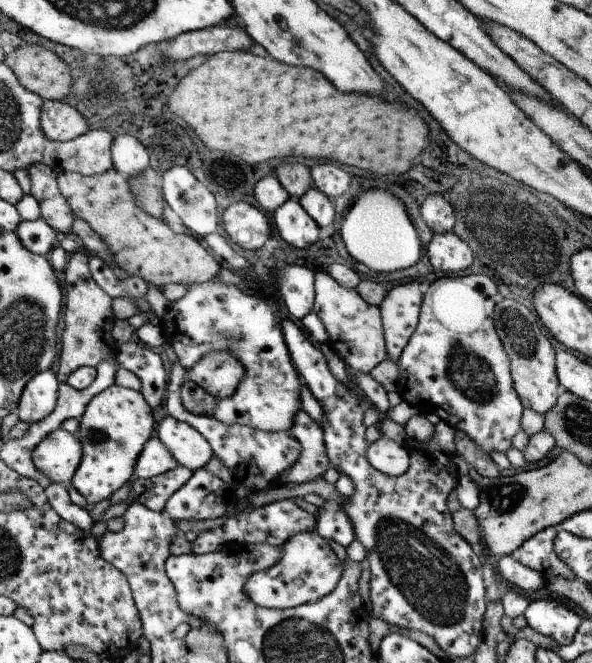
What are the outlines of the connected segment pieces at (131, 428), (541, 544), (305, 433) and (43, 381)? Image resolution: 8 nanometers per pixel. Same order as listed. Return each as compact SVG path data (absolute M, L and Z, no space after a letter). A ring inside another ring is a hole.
M114 384L90 402L78 422L80 426L76 434L83 443L83 460L69 485L76 488L88 503L96 504L110 498L130 480L132 470L136 470L136 462L152 436L154 418L141 391Z
M561 525L545 528L528 538L511 555L524 566L540 572L545 579L546 576L562 576L564 580L574 580L576 574L554 552L554 539L560 531Z
M298 410L290 432L300 442L301 453L296 464L284 470L279 482L304 484L322 478L331 466L324 446L322 427L318 426L306 411Z
M51 370L36 374L23 390L22 400L16 408L19 419L33 425L43 421L56 408L60 385Z

